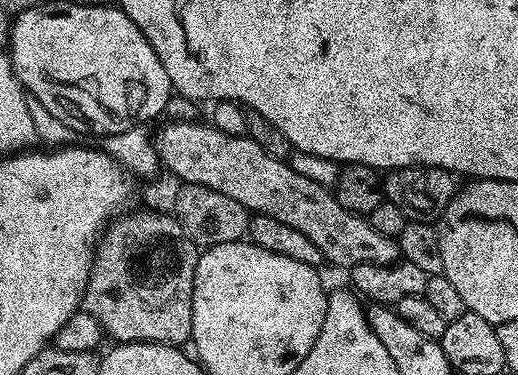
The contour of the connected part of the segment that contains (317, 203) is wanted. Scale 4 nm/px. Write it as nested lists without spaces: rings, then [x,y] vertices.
[[[172,119],[167,123],[171,124],[160,123],[160,128],[153,132],[153,143],[160,165],[164,169],[168,168],[179,182],[209,186],[209,190],[217,190],[228,198],[241,202],[241,206],[245,206],[252,214],[277,218],[277,222],[285,222],[285,226],[301,230],[301,234],[305,234],[305,238],[309,238],[309,242],[313,242],[313,246],[321,250],[328,265],[336,264],[339,268],[350,270],[359,264],[394,264],[400,259],[399,241],[396,237],[373,230],[366,216],[356,216],[354,212],[345,210],[345,206],[337,202],[330,187],[313,182],[313,178],[304,178],[302,174],[297,174],[297,170],[293,170],[287,160],[278,160],[261,150],[261,146],[257,146],[257,142],[251,139],[250,135],[221,134],[221,130],[217,130],[214,123],[199,124],[198,119]]]

